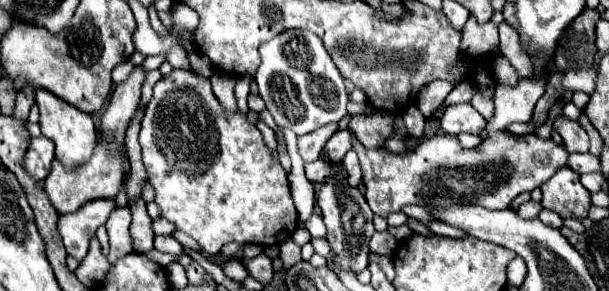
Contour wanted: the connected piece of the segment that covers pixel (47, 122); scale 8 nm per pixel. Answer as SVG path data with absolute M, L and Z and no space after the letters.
M37 90L35 100L37 100L39 112L41 112L41 118L39 118L41 132L43 132L43 136L47 136L49 140L55 142L55 158L67 168L83 166L91 158L93 148L97 146L97 130L95 130L91 116L77 110L75 106L59 100L57 96L53 96L47 90Z

